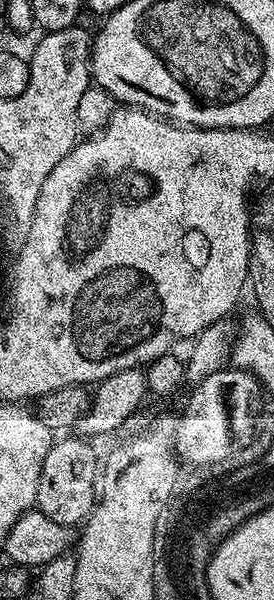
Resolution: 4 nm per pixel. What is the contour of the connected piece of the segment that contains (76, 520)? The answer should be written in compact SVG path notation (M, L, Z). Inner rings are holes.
M78 435L63 437L66 437L63 441L62 438L55 440L48 455L44 455L44 467L40 467L40 487L36 487L36 508L48 515L52 523L78 527L94 510L96 494L100 489L100 461L94 458L94 449L89 445L89 440Z

